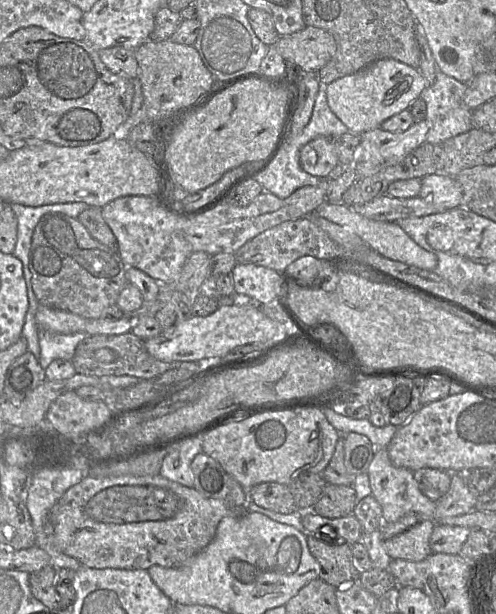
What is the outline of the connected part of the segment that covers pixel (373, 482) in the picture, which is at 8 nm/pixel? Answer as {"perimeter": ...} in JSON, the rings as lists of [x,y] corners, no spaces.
{"perimeter":[[[387,447],[377,449],[367,474],[372,495],[382,508],[383,523],[393,523],[408,513],[421,514],[435,521],[436,503],[420,491],[411,470],[397,467],[391,462]]]}

